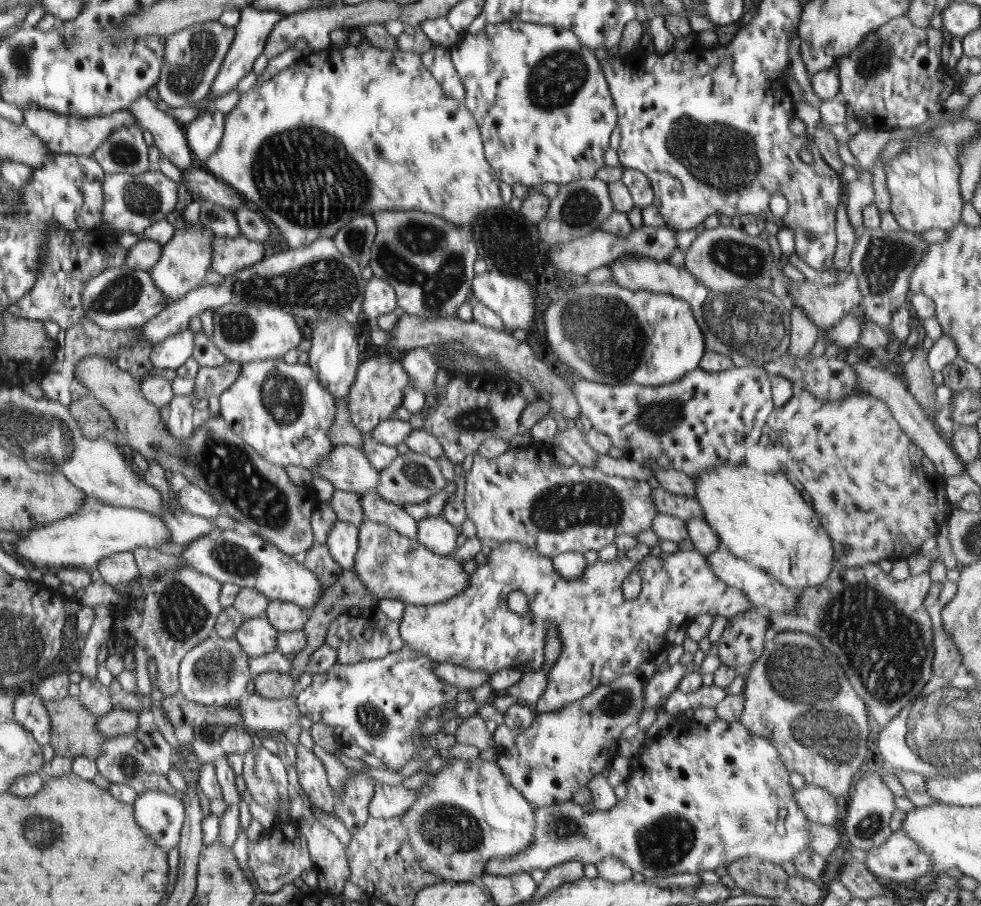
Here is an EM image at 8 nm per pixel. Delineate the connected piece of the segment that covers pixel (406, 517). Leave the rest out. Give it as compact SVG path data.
M376 489L361 493L360 498L366 520L388 525L410 539L417 538L417 520L402 507L384 500Z

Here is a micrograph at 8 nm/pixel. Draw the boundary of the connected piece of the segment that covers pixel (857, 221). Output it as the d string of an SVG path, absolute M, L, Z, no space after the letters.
M859 168L858 179L847 184L847 215L850 224L854 227L856 238L862 236L863 208L873 202L874 187L871 172L868 168Z

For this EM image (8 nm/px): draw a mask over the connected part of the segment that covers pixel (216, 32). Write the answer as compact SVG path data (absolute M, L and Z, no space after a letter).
M209 20L167 36L165 59L156 88L170 108L190 106L205 100L236 33L234 27L224 27L219 20Z

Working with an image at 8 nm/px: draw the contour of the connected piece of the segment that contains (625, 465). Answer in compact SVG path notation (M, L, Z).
M597 454L594 468L606 475L619 476L627 479L646 481L655 476L655 470L642 467L632 458L627 456L612 458L607 454Z

